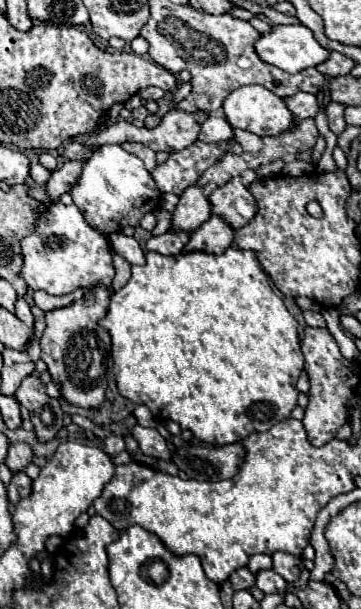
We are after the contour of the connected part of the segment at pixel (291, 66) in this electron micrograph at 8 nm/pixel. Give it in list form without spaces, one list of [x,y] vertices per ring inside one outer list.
[[[302,23],[272,25],[270,33],[260,35],[254,47],[264,63],[270,63],[286,73],[298,73],[306,67],[316,67],[330,55]]]

